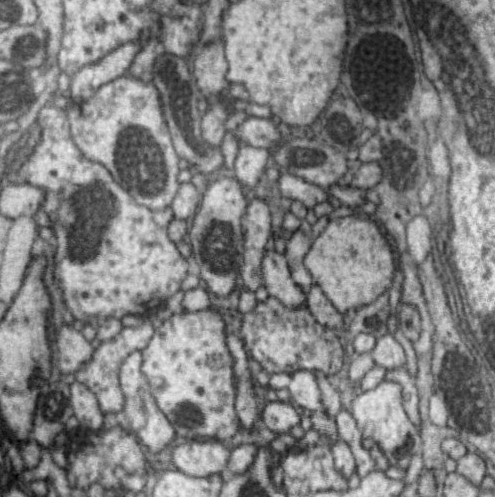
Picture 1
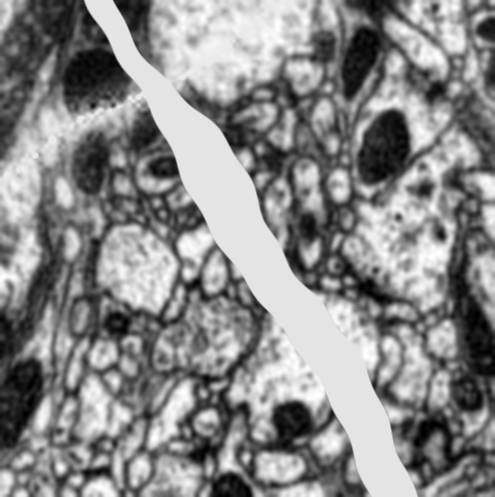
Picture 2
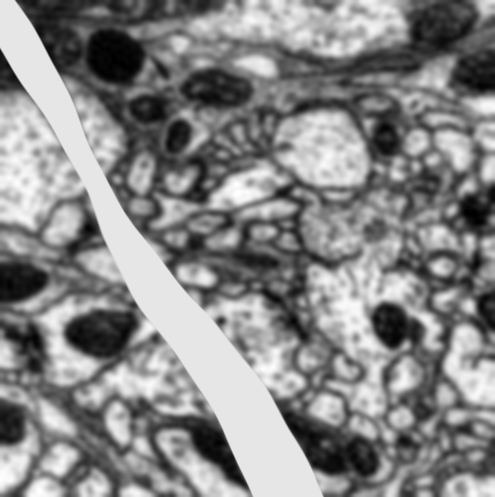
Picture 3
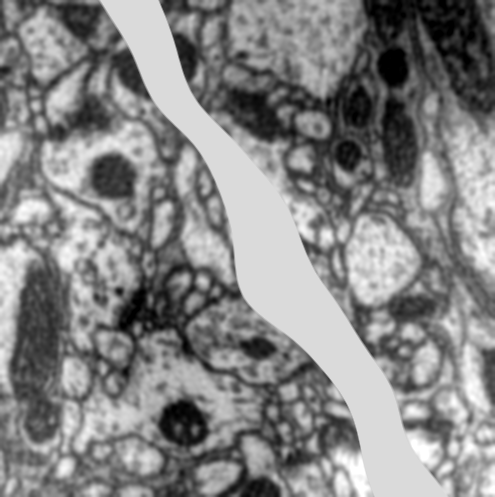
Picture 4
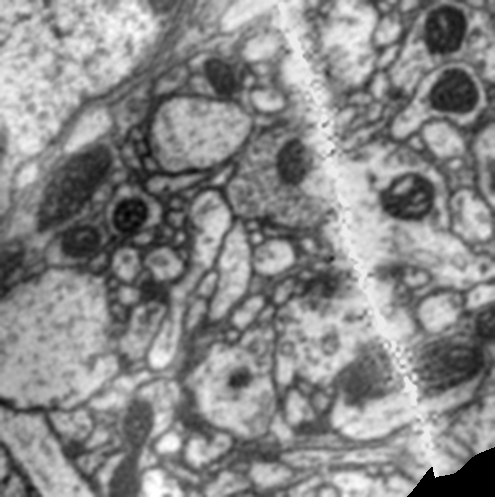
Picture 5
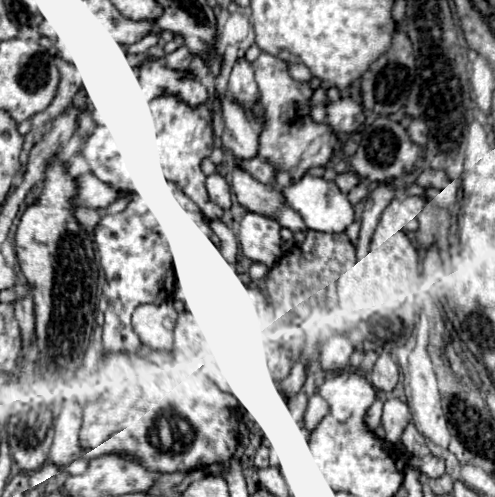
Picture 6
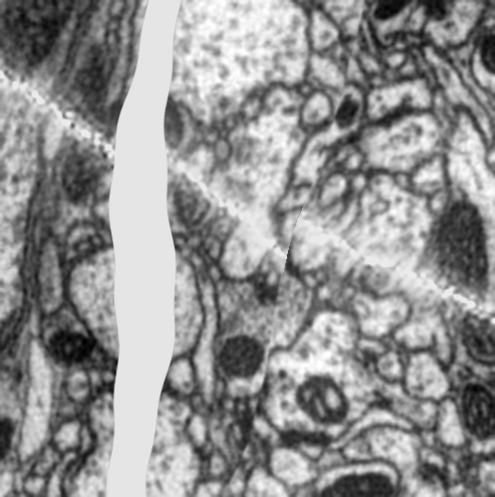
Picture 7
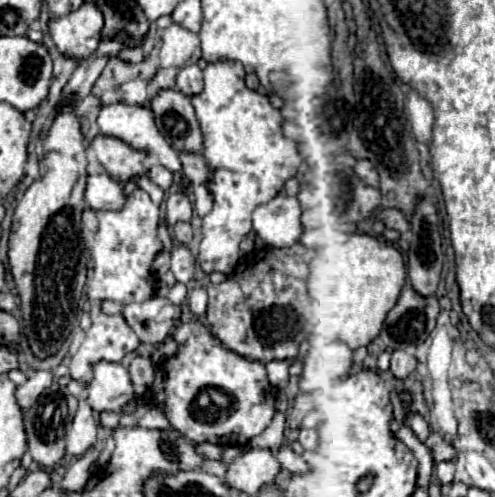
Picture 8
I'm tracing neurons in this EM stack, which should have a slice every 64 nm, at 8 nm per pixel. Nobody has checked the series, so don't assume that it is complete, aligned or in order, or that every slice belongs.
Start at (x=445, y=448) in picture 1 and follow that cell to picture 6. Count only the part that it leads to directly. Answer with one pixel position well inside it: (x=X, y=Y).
(x=433, y=467)

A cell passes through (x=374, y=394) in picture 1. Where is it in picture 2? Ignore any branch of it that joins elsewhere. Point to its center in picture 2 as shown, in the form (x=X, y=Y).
(x=101, y=418)

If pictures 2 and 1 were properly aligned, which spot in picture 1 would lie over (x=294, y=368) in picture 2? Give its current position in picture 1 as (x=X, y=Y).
(x=191, y=363)

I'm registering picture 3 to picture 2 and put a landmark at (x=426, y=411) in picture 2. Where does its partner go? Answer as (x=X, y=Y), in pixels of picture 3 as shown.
(x=383, y=422)

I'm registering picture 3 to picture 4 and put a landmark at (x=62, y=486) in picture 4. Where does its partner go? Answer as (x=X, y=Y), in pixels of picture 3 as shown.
(x=423, y=464)

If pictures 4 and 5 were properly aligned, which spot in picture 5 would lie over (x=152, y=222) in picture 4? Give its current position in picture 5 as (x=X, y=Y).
(x=252, y=320)

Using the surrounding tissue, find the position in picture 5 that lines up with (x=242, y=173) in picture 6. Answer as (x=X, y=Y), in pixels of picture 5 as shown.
(x=220, y=305)

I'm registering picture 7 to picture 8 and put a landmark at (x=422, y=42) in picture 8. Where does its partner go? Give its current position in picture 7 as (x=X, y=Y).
(x=36, y=47)

